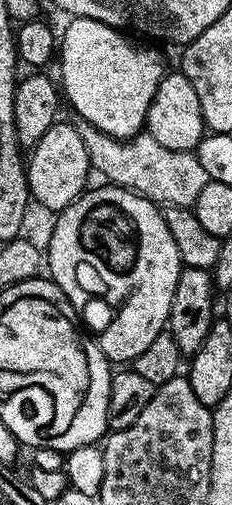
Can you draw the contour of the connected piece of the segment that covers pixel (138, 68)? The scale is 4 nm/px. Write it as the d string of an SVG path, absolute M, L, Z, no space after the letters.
M72 18L58 42L58 59L62 64L62 94L76 109L75 117L84 119L102 133L114 139L132 138L145 129L150 100L163 80L166 67L164 58L152 46L135 46L131 37L125 36L115 26L107 26L98 20Z

